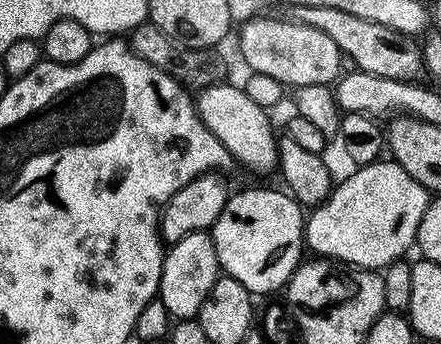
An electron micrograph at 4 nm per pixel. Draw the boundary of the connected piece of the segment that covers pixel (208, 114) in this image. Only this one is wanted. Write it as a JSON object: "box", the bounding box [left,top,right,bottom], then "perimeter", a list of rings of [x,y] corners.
{"box":[196,84,278,174],"perimeter":[[[214,84],[205,87],[196,95],[197,114],[203,124],[221,141],[223,148],[231,152],[234,163],[250,166],[253,170],[265,174],[268,170],[276,171],[278,135],[273,134],[273,126],[269,123],[270,115],[259,104],[254,104],[251,96],[247,96],[240,85],[221,86]]]}

